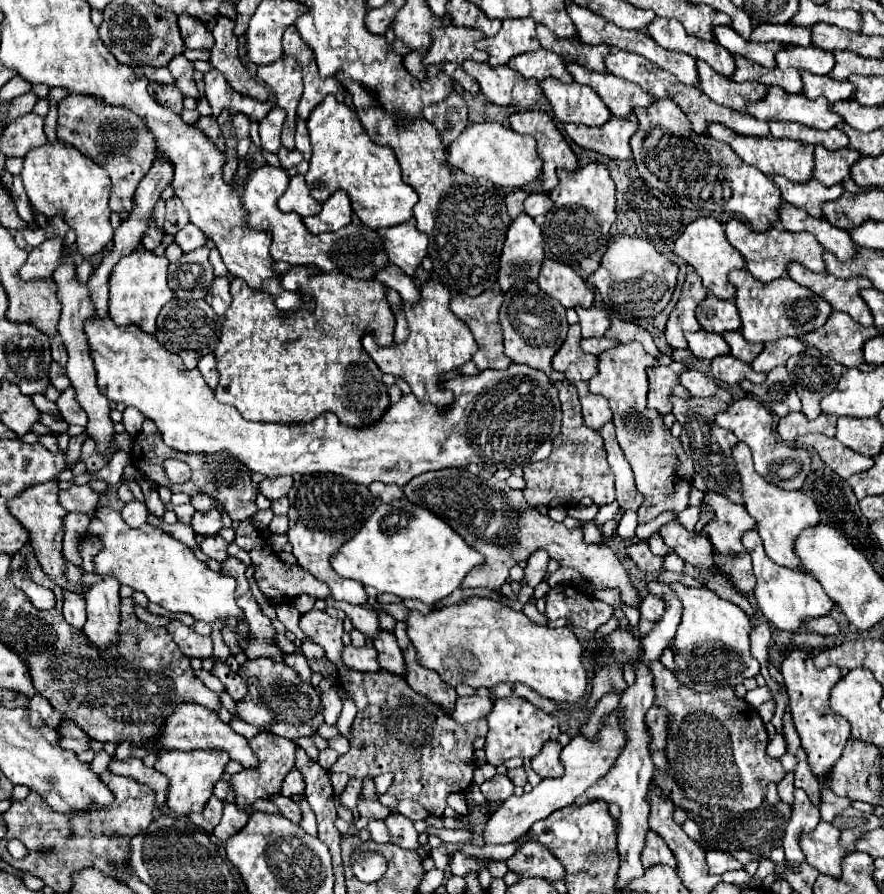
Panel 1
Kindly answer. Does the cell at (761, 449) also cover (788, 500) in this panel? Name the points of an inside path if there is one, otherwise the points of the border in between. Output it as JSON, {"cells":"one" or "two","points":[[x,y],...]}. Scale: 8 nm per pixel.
{"cells":"two","points":[[740,442],[748,445],[753,455],[756,471],[768,483],[790,491],[802,490]]}

